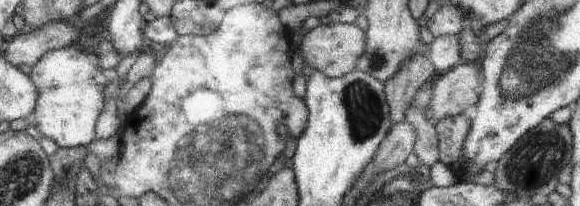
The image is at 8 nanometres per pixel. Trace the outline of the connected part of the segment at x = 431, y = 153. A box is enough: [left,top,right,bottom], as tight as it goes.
[405,100,439,168]

